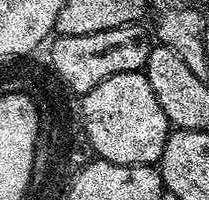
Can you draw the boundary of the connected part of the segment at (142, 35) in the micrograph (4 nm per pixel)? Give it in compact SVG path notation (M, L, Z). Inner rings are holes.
M138 23L117 26L113 30L101 30L97 34L80 36L56 35L50 41L50 71L63 73L69 85L75 88L90 90L91 84L101 84L113 74L142 72L147 67L147 59L153 47L152 37Z

